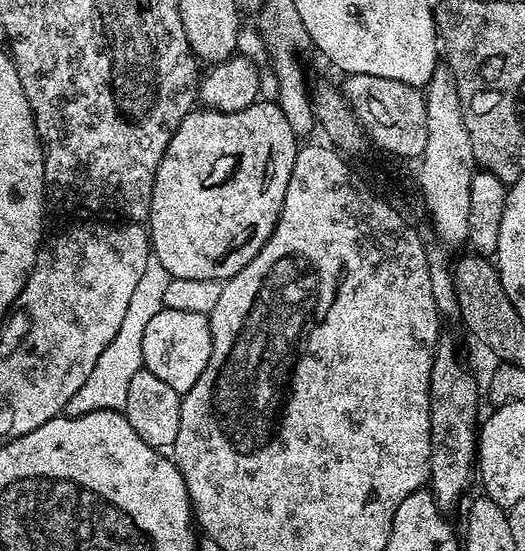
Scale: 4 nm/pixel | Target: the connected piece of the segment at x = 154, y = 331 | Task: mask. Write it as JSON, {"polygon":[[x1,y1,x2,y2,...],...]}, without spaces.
{"polygon":[[162,308,160,314,155,314,144,329,143,365,179,394,196,386,196,378,200,378,200,374,204,374,204,366,208,366,208,358,212,358,209,315]]}

